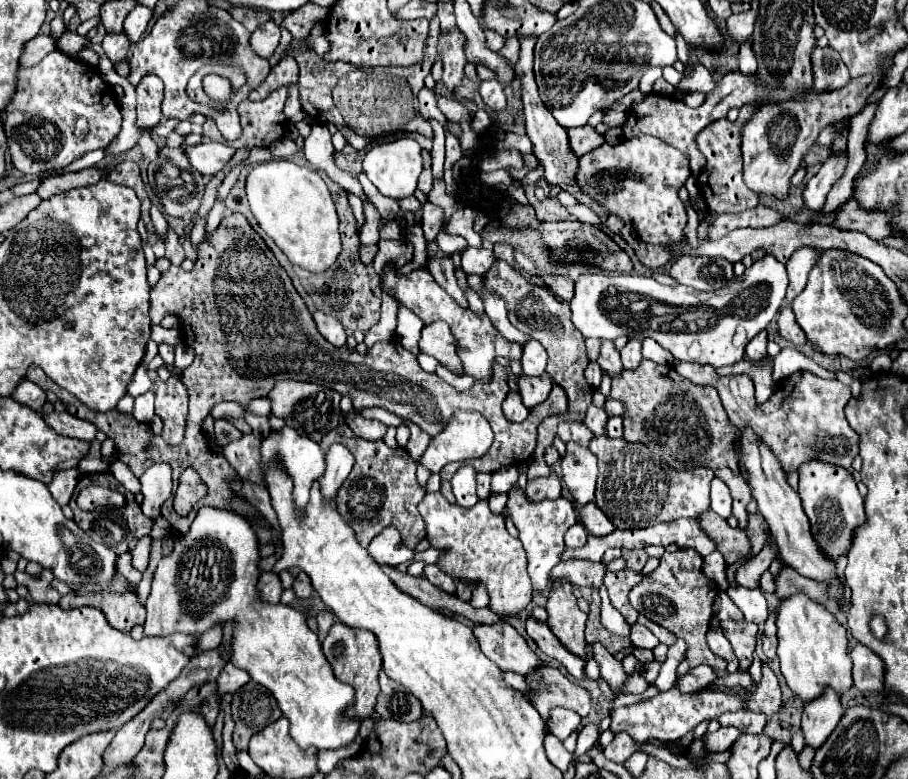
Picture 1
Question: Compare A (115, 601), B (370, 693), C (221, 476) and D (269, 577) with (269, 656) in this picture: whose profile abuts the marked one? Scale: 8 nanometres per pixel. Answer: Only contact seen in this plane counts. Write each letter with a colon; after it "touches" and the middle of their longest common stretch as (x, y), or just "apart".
A: touches (145, 613)
B: touches (341, 682)
C: touches (188, 528)
D: touches (260, 596)

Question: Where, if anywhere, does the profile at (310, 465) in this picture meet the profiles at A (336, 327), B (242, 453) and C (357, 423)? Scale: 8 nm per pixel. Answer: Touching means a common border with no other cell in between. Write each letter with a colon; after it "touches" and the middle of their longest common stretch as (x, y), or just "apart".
A: apart
B: touches (260, 456)
C: apart

